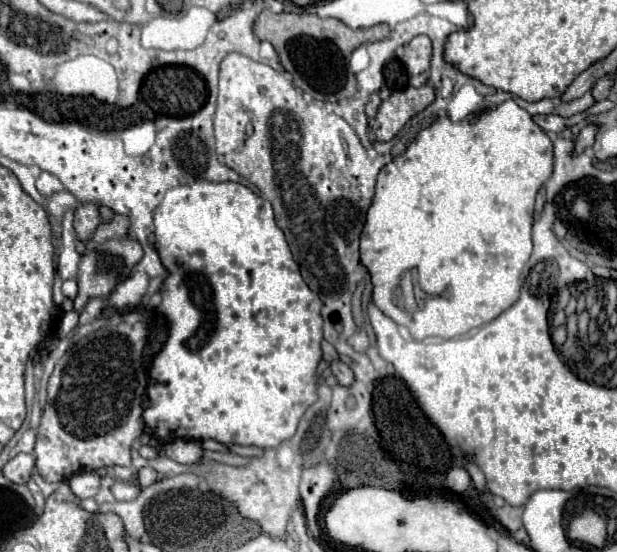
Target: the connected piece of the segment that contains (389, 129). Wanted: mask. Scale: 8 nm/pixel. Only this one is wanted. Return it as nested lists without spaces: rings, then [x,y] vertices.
[[[424,84],[422,88],[410,86],[406,90],[394,92],[378,108],[378,116],[372,126],[374,138],[378,142],[392,140],[412,116],[422,112],[432,102],[434,102],[434,88],[430,84]]]

